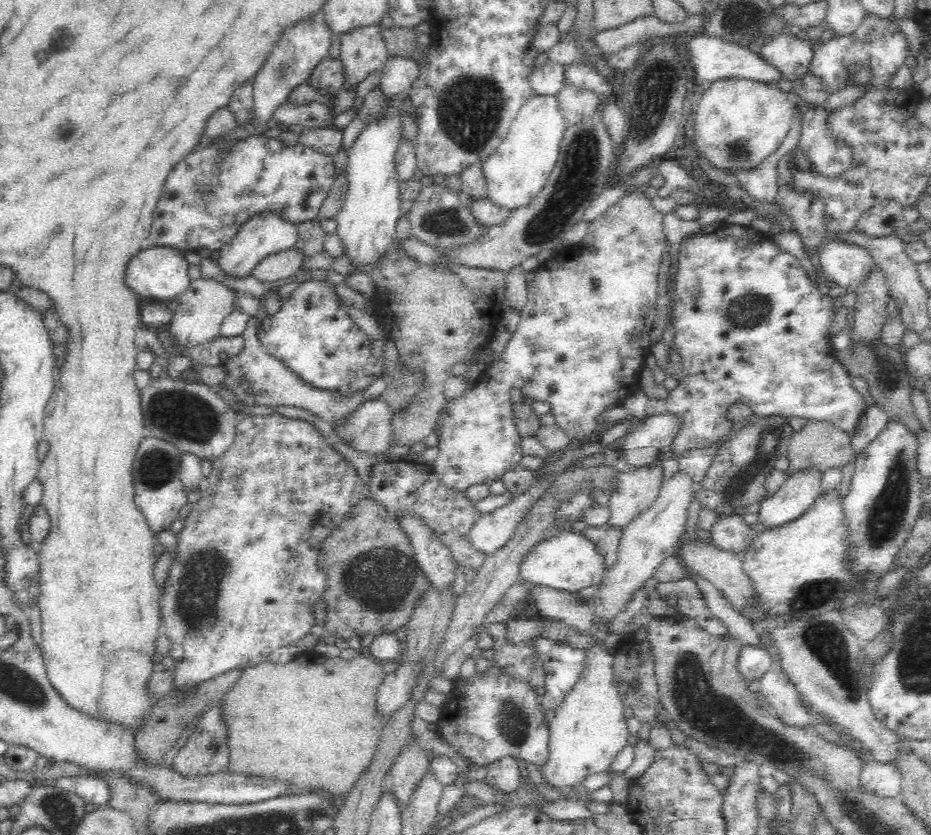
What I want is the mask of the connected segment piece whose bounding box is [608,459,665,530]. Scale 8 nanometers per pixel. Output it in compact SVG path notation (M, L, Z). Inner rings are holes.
M656 459L647 467L640 467L620 474L618 492L609 497L610 525L623 528L646 511L664 484L664 460Z

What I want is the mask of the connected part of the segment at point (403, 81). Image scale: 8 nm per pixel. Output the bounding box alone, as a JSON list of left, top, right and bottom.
[380,55,419,102]

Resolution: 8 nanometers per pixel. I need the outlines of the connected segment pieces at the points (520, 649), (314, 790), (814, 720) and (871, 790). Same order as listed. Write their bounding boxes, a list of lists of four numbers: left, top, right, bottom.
[[486,621,546,695],[222,650,394,801],[757,666,824,728],[858,760,901,798]]

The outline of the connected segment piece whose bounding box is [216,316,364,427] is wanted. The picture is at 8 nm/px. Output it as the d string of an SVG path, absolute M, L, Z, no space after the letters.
M252 316L248 321L246 330L241 334L244 344L238 354L235 354L223 365L226 370L224 378L216 386L217 389L224 388L226 392L236 396L236 402L242 410L250 410L254 406L297 406L310 410L320 420L328 422L332 427L346 424L350 416L358 410L364 402L363 392L356 392L346 398L335 398L329 390L320 390L306 384L292 370L289 370L282 362L270 356L262 348L258 338L258 326L256 317Z

